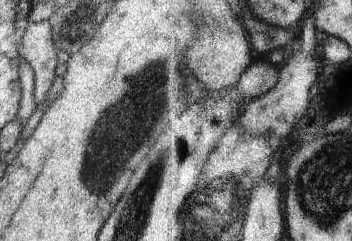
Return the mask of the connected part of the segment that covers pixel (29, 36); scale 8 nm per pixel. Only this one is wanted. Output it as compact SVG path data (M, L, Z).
M49 21L29 23L18 44L18 54L25 59L34 72L34 99L36 104L45 100L54 81L58 48L52 39Z

